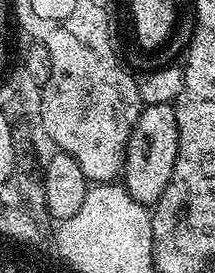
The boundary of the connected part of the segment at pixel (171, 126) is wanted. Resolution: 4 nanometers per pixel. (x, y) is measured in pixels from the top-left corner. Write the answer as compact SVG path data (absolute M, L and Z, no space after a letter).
M143 105L142 114L130 133L126 145L126 159L120 175L121 185L125 193L130 194L138 202L153 204L160 200L164 188L168 188L168 180L172 180L172 168L176 168L178 155L178 125L173 105Z

